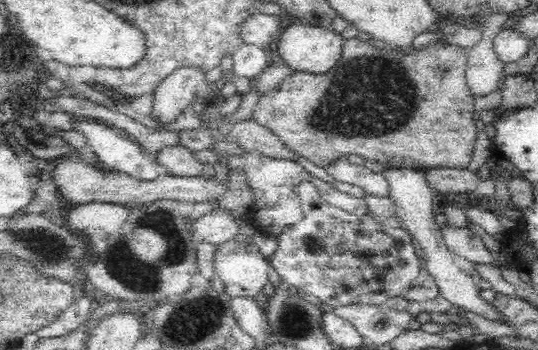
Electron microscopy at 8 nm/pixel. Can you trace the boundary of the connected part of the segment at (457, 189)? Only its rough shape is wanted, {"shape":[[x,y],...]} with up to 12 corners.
{"shape":[[458,168],[423,169],[440,194],[494,196],[495,181]]}

